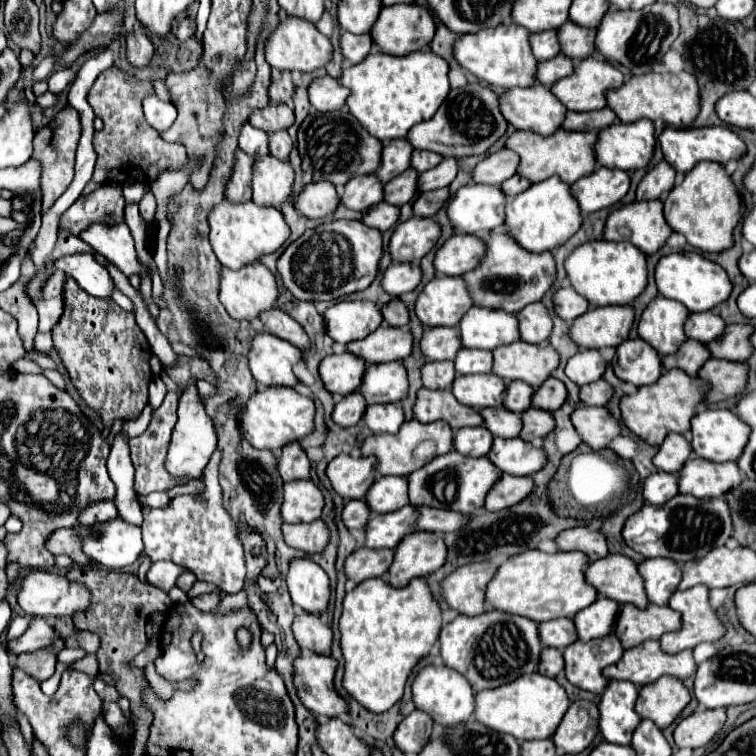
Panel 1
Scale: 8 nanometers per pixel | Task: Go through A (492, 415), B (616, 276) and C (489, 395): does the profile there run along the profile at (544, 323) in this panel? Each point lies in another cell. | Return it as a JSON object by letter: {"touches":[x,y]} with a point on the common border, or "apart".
{"A":"apart","B":"apart","C":"apart"}

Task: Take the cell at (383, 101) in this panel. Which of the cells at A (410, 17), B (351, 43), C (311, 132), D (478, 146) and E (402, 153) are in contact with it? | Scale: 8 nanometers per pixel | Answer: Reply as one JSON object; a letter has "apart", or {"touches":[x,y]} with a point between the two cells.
{"A":{"touches":[399,55]},"B":{"touches":[362,60]},"C":{"touches":[362,125]},"D":{"touches":[431,117]},"E":{"touches":[395,139]}}

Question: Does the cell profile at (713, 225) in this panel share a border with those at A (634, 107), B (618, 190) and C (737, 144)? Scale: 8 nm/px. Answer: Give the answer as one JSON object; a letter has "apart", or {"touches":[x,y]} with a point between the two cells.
{"A":"apart","B":"apart","C":{"touches":[701,161]}}

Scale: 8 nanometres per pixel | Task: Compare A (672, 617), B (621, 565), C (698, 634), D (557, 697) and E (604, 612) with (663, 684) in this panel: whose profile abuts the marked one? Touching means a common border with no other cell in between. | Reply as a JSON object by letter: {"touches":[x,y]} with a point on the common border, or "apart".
{"A":"apart","B":"apart","C":"apart","D":"apart","E":"apart"}

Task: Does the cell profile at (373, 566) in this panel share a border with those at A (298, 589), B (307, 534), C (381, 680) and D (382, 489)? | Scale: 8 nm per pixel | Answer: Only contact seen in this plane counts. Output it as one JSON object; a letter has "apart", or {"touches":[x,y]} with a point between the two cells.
{"A":"apart","B":"apart","C":{"touches":[368,578]},"D":"apart"}

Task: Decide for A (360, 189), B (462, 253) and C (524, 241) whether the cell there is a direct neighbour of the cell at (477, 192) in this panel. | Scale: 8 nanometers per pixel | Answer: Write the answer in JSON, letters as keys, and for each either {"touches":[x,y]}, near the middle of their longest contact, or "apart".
{"A":"apart","B":{"touches":[469,233]},"C":{"touches":[504,211]}}

